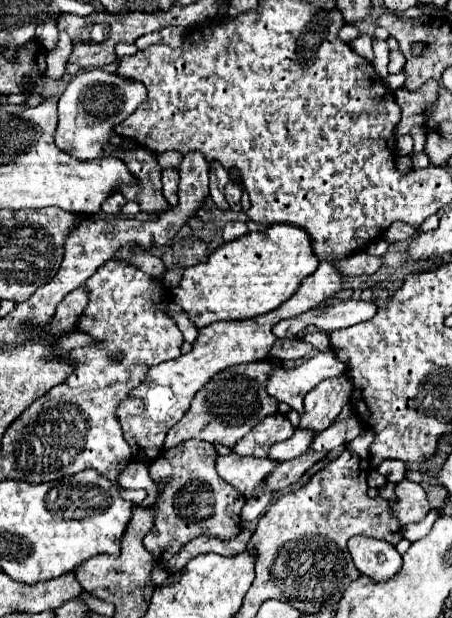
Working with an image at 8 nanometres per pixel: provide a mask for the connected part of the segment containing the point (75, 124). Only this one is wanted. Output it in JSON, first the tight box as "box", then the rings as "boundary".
{"box":[56,69,146,161],"boundary":[[[92,69],[72,77],[66,91],[58,99],[58,127],[56,145],[74,159],[90,161],[102,155],[104,143],[110,141],[114,125],[124,121],[146,99],[146,89],[136,81],[124,81],[114,73]]]}

